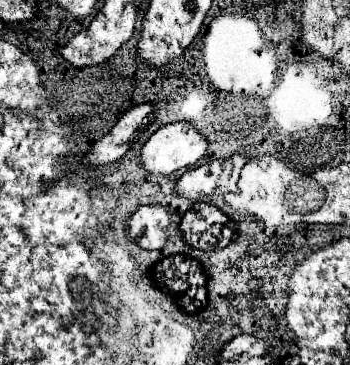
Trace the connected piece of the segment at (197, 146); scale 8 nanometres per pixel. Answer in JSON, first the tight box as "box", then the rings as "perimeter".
{"box":[142,122,208,174],"perimeter":[[[172,122],[156,130],[142,148],[142,162],[148,172],[174,174],[194,166],[208,154],[208,140],[190,122]]]}

